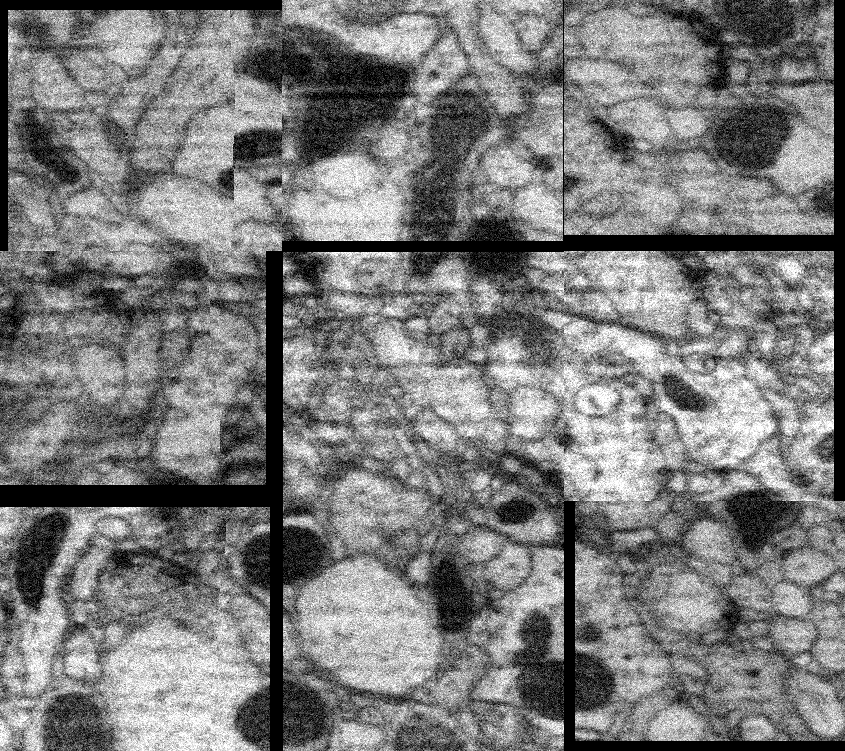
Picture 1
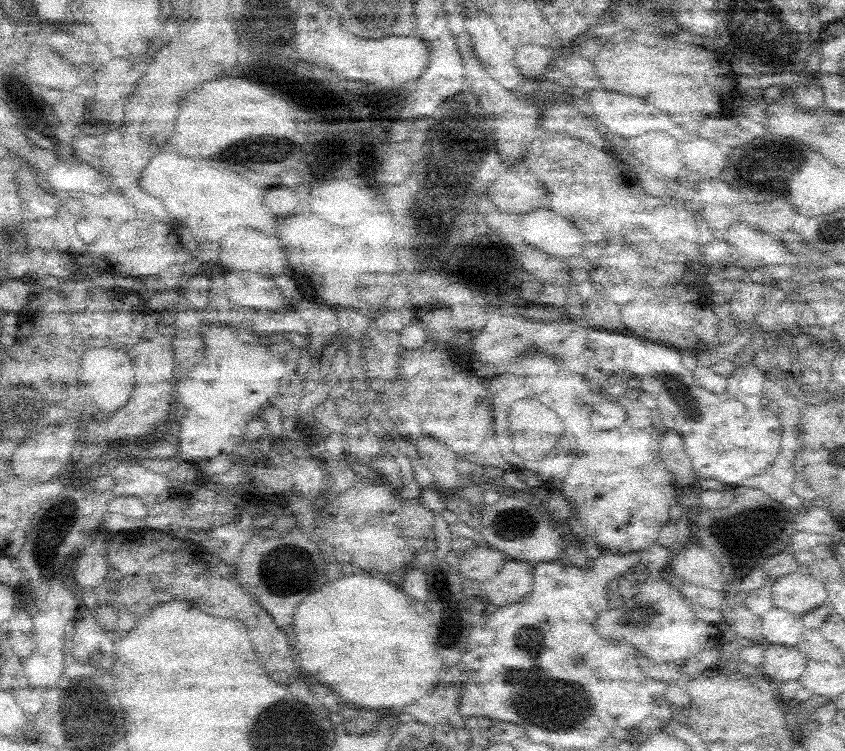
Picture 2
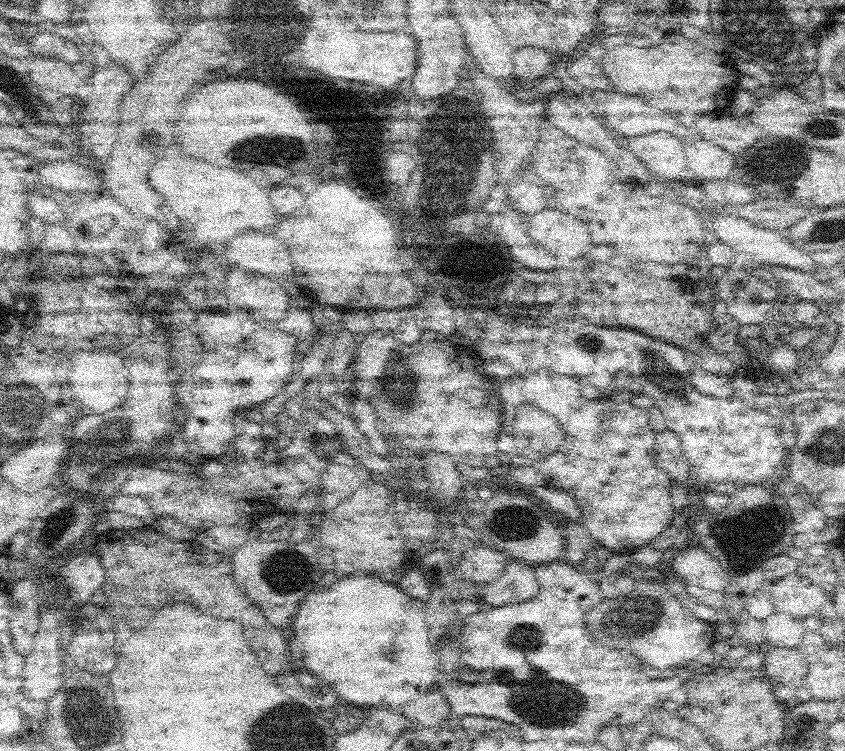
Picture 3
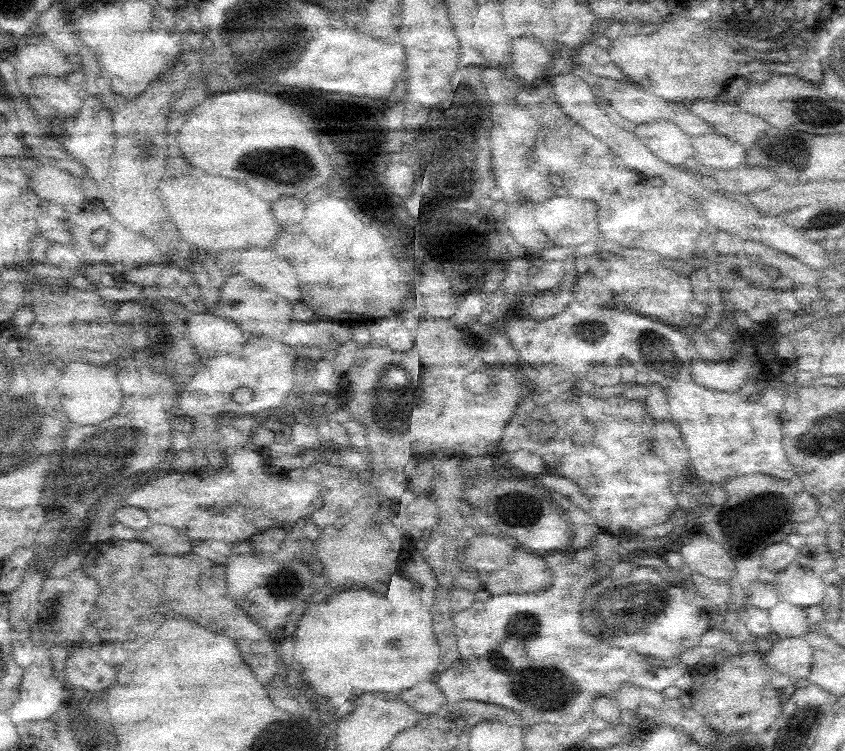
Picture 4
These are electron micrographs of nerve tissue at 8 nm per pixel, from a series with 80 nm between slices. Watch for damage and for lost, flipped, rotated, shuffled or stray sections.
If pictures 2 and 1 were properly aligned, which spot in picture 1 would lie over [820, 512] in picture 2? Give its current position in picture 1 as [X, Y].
[809, 497]

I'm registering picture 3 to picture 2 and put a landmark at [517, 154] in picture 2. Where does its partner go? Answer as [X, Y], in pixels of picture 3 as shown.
[517, 154]

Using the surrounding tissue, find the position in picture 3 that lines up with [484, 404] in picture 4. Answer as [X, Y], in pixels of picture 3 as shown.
[481, 416]

